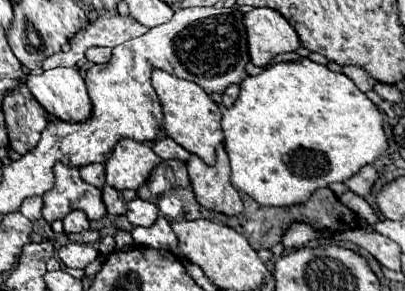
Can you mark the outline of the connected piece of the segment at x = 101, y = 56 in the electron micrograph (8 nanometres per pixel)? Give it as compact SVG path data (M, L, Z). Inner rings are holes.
M89 47L85 57L91 63L107 63L111 59L111 49L109 47Z

